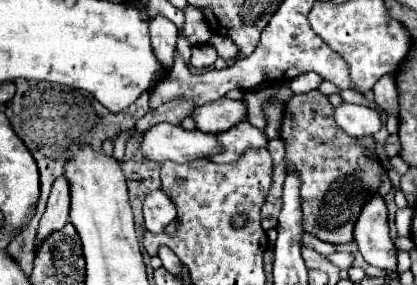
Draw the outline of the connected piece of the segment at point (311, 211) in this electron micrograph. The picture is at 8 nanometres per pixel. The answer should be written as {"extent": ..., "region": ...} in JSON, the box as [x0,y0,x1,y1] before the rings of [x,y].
{"extent":[282,90,388,246],"region":[[[318,90],[290,98],[284,108],[282,140],[286,146],[286,160],[296,166],[302,178],[300,198],[304,230],[336,246],[352,242],[358,212],[362,204],[370,200],[370,194],[378,194],[382,184],[380,176],[388,164],[384,158],[372,158],[372,154],[376,154],[376,140],[370,136],[346,136],[334,122],[334,106]]]}

